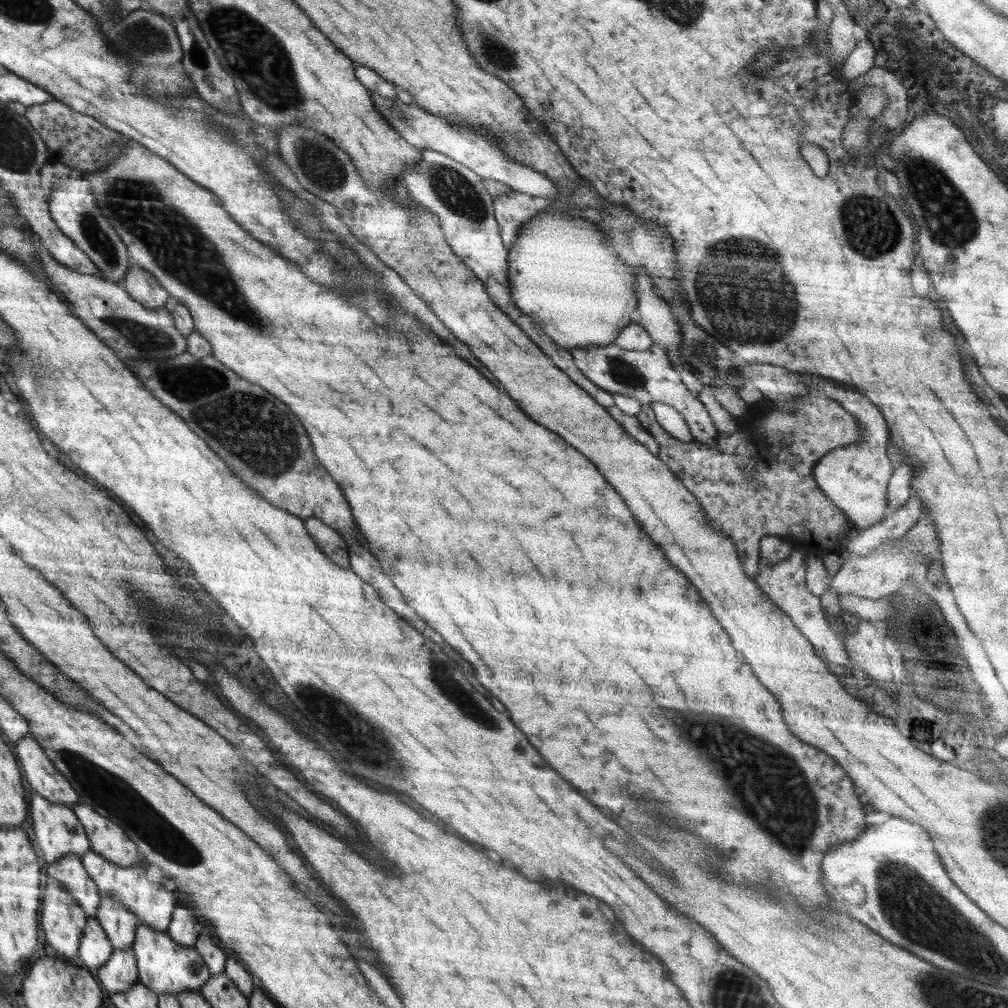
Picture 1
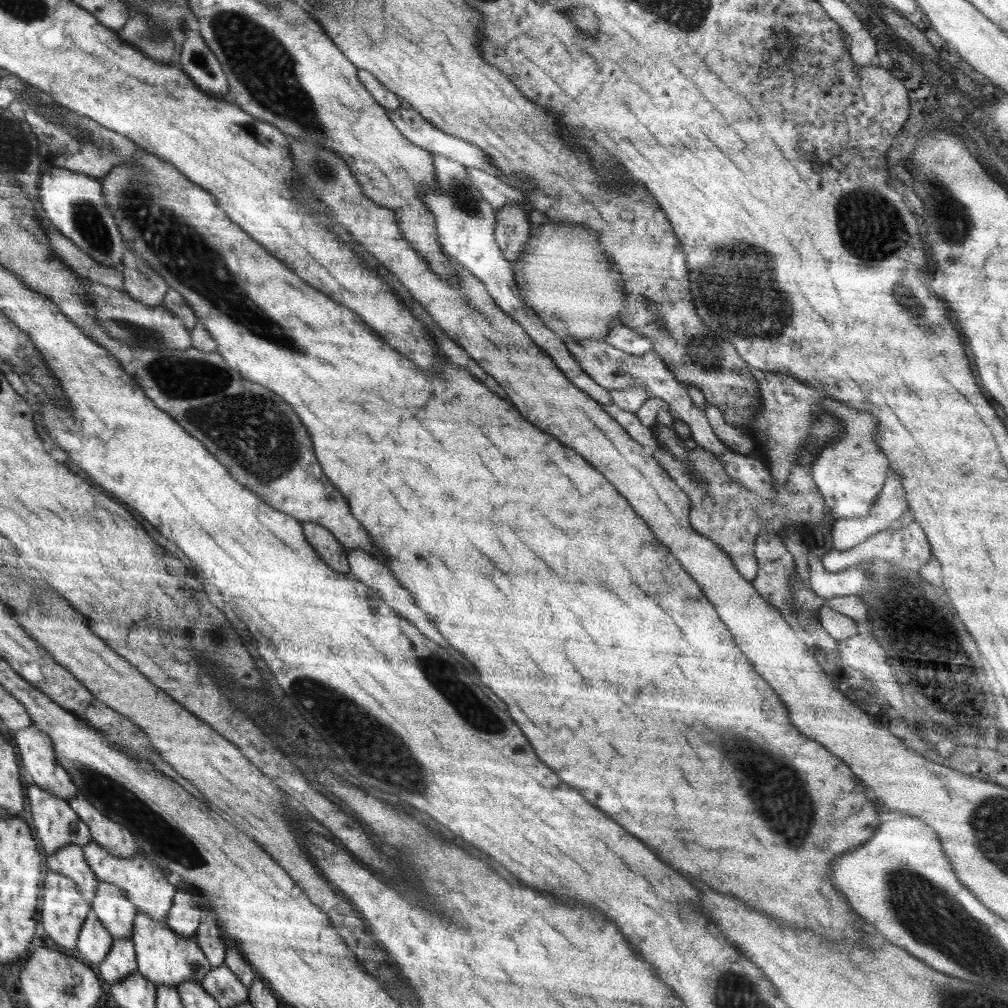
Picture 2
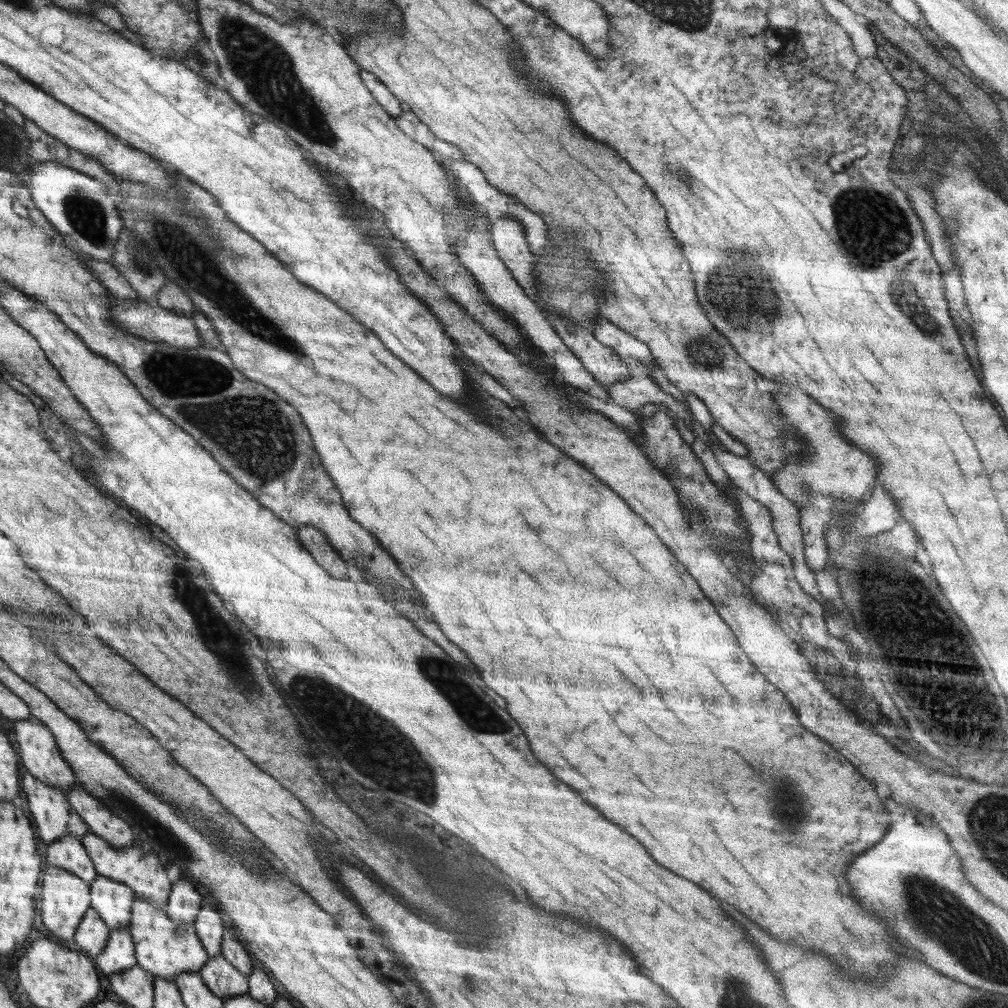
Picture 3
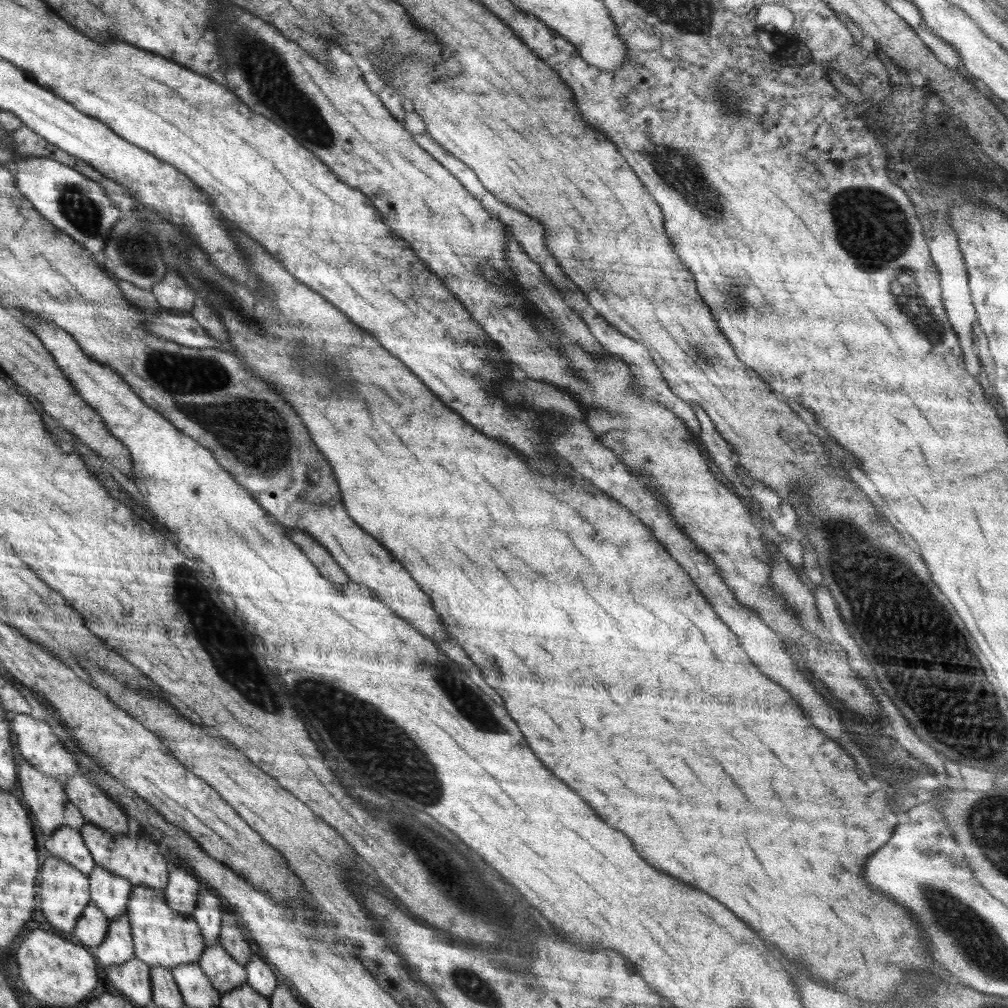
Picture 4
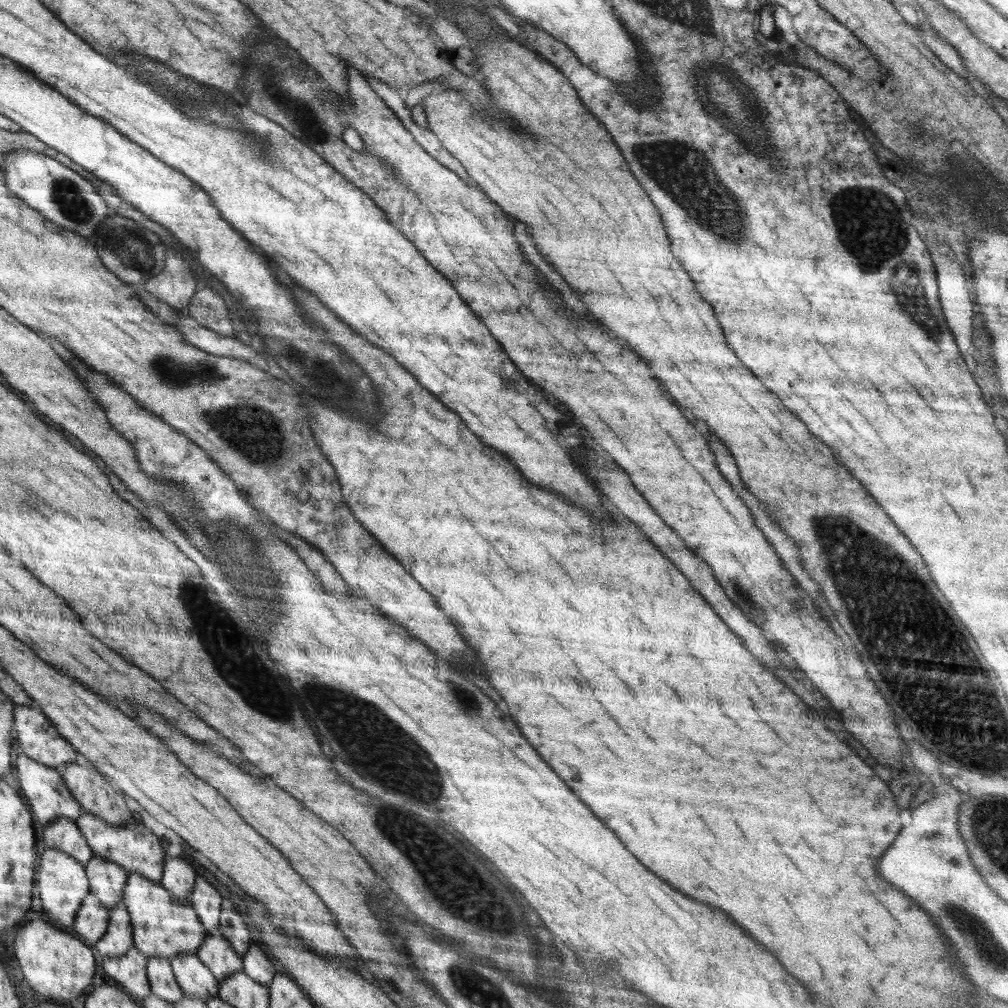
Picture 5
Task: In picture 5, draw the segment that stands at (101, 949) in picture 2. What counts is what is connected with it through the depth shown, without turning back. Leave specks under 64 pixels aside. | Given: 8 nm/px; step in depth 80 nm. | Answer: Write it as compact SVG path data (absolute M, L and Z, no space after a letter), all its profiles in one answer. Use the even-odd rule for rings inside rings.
M94 894L84 900L80 916L75 916L73 929L82 939L96 944L106 932L109 923L109 910Z

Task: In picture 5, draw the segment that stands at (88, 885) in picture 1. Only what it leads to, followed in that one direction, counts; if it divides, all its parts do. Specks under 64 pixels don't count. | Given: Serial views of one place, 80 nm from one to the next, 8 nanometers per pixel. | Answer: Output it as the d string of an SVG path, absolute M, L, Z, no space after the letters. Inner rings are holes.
M58 817L42 827L43 847L57 848L66 851L70 856L87 866L93 855L86 838L69 818Z

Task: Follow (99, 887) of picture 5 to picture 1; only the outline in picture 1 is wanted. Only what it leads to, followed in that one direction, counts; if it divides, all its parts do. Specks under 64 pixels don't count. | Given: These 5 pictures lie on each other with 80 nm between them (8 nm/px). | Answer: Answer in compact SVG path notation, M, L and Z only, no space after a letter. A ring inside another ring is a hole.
M101 898L95 917L108 935L114 949L131 948L140 920L127 906L108 898Z

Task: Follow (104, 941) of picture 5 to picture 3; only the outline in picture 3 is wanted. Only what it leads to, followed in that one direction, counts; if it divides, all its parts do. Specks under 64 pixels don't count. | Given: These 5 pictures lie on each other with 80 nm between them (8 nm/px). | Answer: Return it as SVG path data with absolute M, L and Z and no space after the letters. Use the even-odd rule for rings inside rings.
M120 927L110 931L105 949L96 957L96 964L107 976L137 964L129 929Z

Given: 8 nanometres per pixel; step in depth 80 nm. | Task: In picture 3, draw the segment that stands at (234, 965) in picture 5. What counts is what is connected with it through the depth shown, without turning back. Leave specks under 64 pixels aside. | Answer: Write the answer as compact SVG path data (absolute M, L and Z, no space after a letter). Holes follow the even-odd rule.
M222 953L210 957L199 973L207 987L224 1001L249 990L248 978L232 966Z

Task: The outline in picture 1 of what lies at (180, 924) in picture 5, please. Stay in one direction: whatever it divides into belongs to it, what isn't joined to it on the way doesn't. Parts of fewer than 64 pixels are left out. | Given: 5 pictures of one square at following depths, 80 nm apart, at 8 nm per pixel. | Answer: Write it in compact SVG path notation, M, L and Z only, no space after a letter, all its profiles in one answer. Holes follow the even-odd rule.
M140 922L136 927L134 951L139 980L158 996L174 995L179 992L198 992L210 978L211 973L200 952L195 947L182 946L168 932L160 932Z

